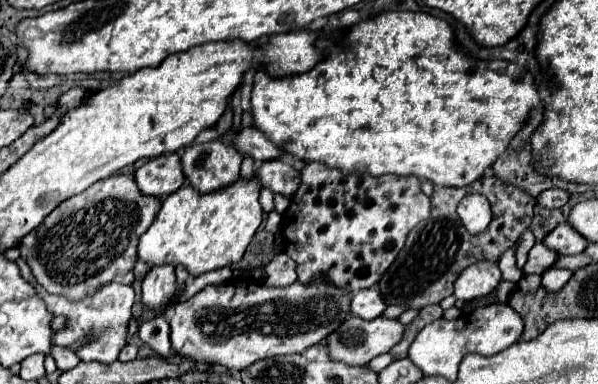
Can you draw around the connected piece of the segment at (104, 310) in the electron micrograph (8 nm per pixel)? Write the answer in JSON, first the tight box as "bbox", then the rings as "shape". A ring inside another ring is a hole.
{"bbox":[16,257,134,364],"shape":[[[19,257],[16,261],[22,277],[30,282],[38,294],[42,294],[42,300],[46,302],[46,306],[56,314],[56,316],[64,316],[68,320],[66,328],[56,332],[52,336],[52,342],[58,346],[70,346],[70,342],[76,342],[78,338],[82,338],[84,334],[92,332],[92,340],[88,344],[84,344],[76,354],[80,356],[82,362],[100,362],[100,364],[110,364],[114,360],[118,360],[118,352],[122,350],[122,346],[126,344],[126,332],[128,332],[128,322],[132,318],[132,304],[134,304],[134,288],[132,286],[124,286],[118,282],[110,282],[106,286],[102,286],[98,292],[94,292],[92,296],[86,296],[84,302],[70,302],[64,296],[52,296],[48,294],[42,286],[40,286],[32,275],[30,267]]]}

